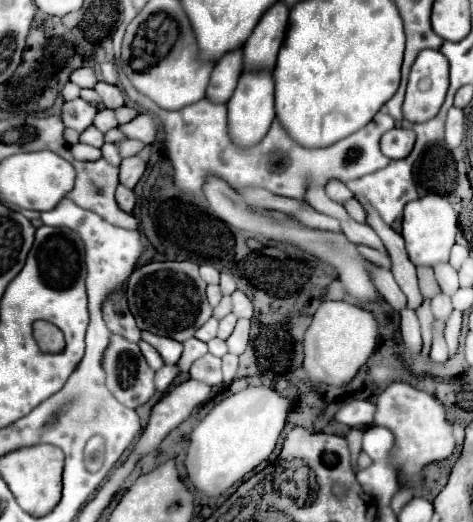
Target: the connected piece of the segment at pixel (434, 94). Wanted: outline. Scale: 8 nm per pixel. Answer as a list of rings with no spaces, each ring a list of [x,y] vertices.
[[[422,50],[412,64],[404,118],[410,122],[426,122],[434,118],[444,104],[448,90],[448,60],[438,50]]]

